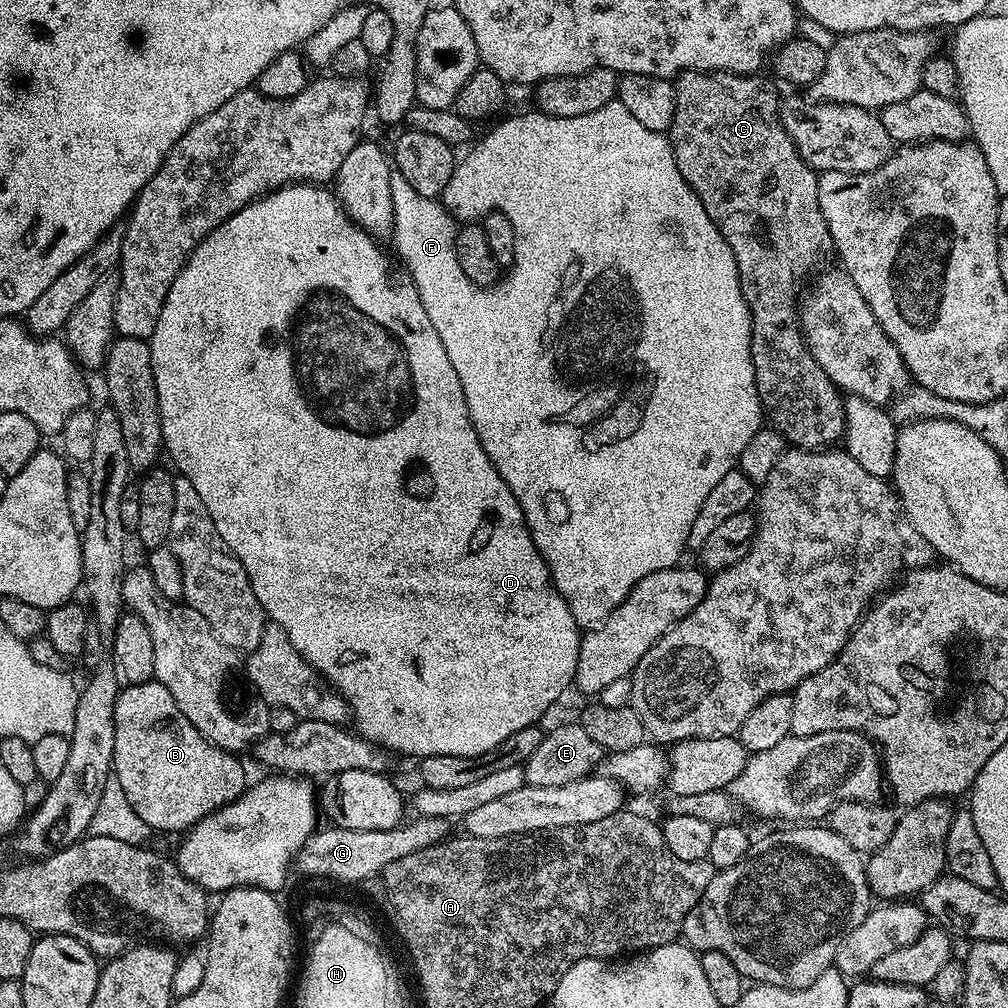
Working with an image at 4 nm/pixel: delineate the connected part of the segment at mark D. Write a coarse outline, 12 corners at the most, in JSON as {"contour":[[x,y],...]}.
{"contour":[[327,187],[193,250],[164,448],[389,753],[573,687],[412,276]]}

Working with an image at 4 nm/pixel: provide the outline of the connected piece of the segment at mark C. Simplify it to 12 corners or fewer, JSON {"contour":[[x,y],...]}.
{"contour":[[681,72],[670,143],[726,238],[767,423],[844,434],[798,301],[832,239],[760,74]]}

